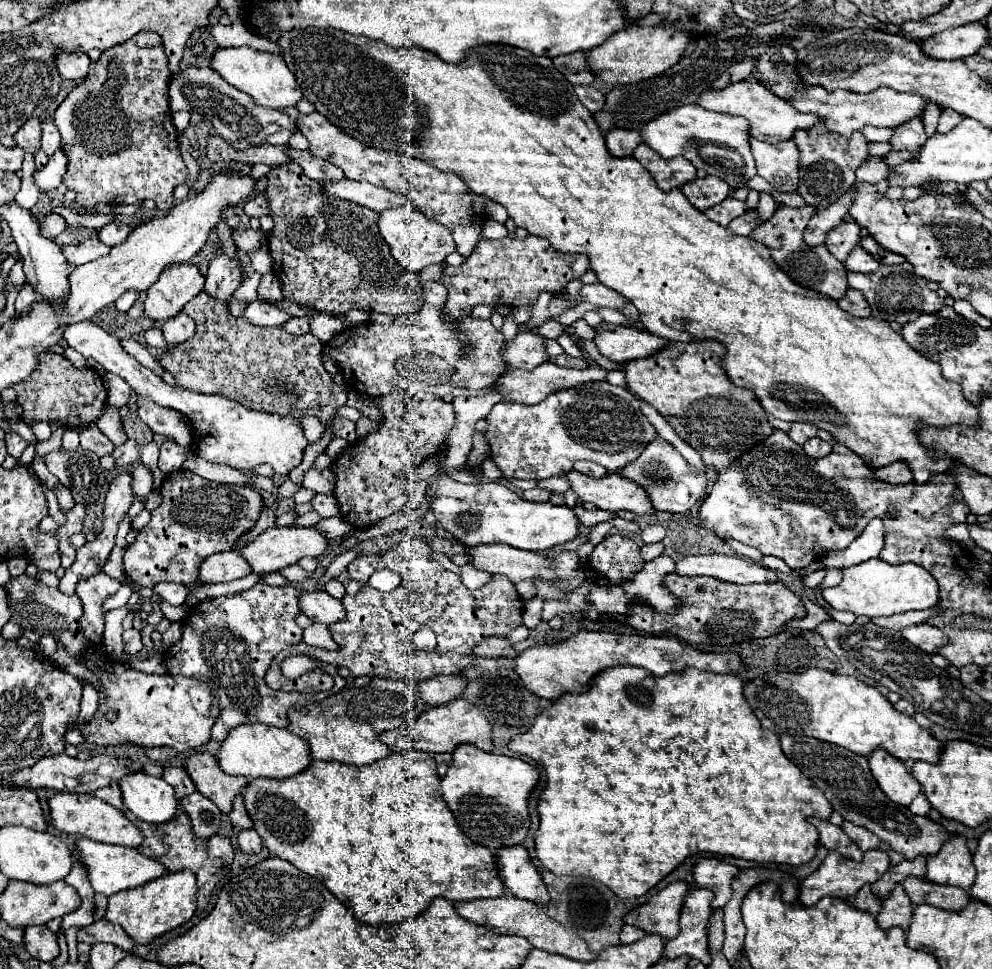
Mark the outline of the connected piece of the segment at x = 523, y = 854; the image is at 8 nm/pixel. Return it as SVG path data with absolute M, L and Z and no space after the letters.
M521 845L513 847L501 847L495 853L499 875L507 891L511 891L519 899L533 901L535 905L547 905L549 893L545 889L545 883L541 881L541 875L537 867L531 863L527 851Z

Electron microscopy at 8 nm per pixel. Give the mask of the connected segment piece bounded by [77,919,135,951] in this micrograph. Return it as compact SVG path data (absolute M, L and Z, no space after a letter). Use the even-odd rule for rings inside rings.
M99 919L99 921L91 923L89 927L79 929L77 941L85 941L89 945L95 945L95 943L111 943L111 945L117 945L117 947L121 947L125 951L131 951L133 945L135 945L133 939L127 937L127 933L123 931L121 925L113 925L107 919Z

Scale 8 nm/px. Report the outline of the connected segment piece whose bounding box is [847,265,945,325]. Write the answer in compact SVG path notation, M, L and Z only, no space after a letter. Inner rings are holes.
M881 265L875 273L851 273L847 271L847 283L849 287L857 289L863 293L863 297L869 301L871 315L881 317L885 321L895 321L895 323L907 323L917 319L921 313L937 313L945 303L935 295L935 291L929 291L925 277L919 277L911 271L905 271L895 265Z

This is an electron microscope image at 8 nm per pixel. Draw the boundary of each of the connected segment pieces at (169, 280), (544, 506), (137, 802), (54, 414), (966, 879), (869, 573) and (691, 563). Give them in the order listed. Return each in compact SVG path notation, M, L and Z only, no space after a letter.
M175 263L147 289L145 315L155 321L175 317L203 289L205 277L193 263Z
M439 477L429 483L435 487L435 499L431 509L443 529L459 543L471 545L489 545L505 543L515 549L525 551L545 551L559 543L571 541L579 535L579 523L569 507L557 507L553 503L531 503L521 499L507 485L497 481L487 481L479 485L463 485L451 477Z
M133 771L119 779L125 807L141 821L165 823L173 819L177 811L177 799L173 787L161 777L147 775L145 771Z
M45 353L41 357L41 365L29 375L29 381L21 381L13 385L17 391L17 401L23 407L23 419L25 423L37 421L57 421L65 427L87 427L95 423L103 415L107 389L103 385L103 379L93 369L75 369L63 355L57 353Z
M949 835L949 839L941 845L939 853L927 857L927 875L933 883L955 885L961 889L969 889L975 881L975 865L971 861L971 851L967 847L965 835Z
M869 559L859 565L843 569L843 583L823 589L823 599L839 611L851 611L857 617L889 617L897 613L929 609L939 601L939 585L933 575L915 563L889 565L881 559Z
M695 555L677 561L675 573L679 575L709 575L729 583L775 583L777 573L761 567L761 563L745 557L727 555Z

